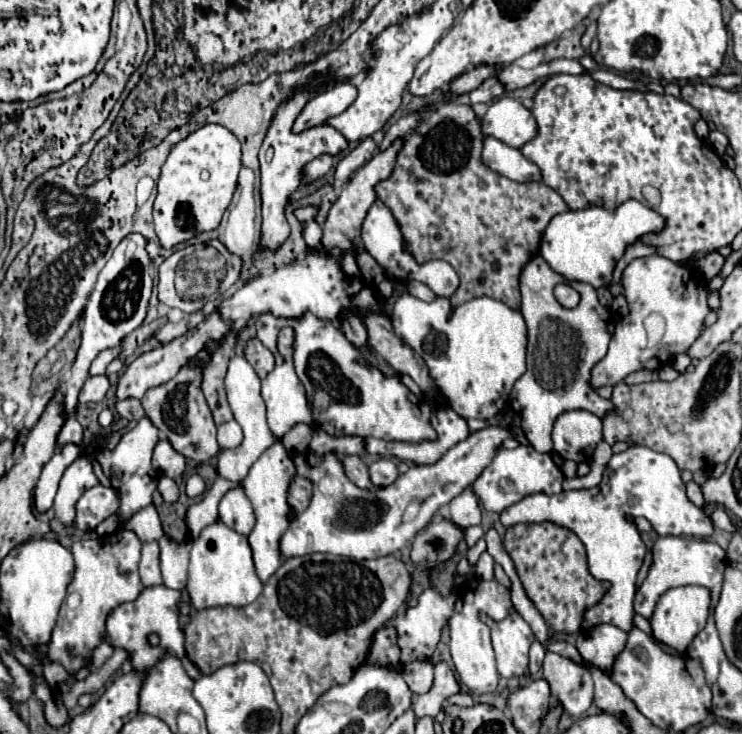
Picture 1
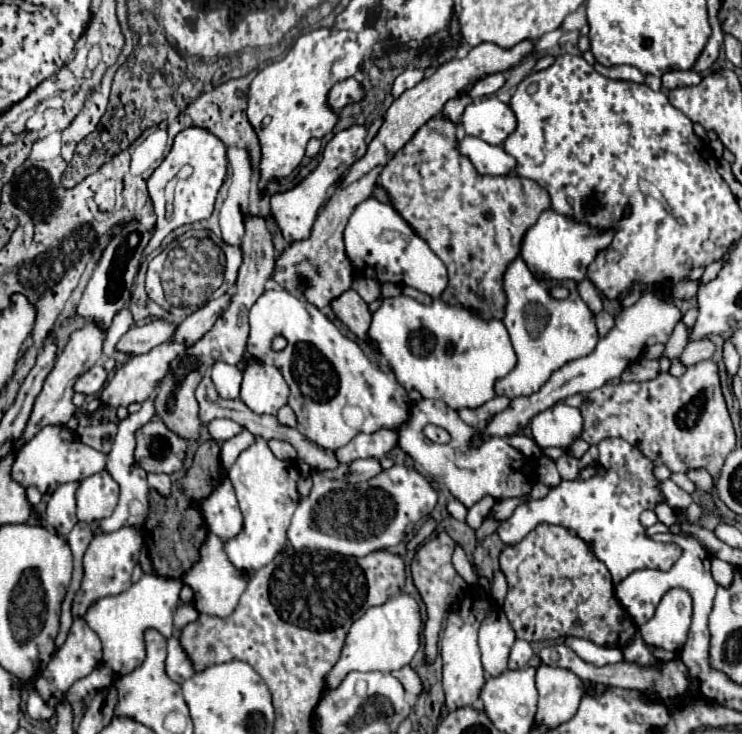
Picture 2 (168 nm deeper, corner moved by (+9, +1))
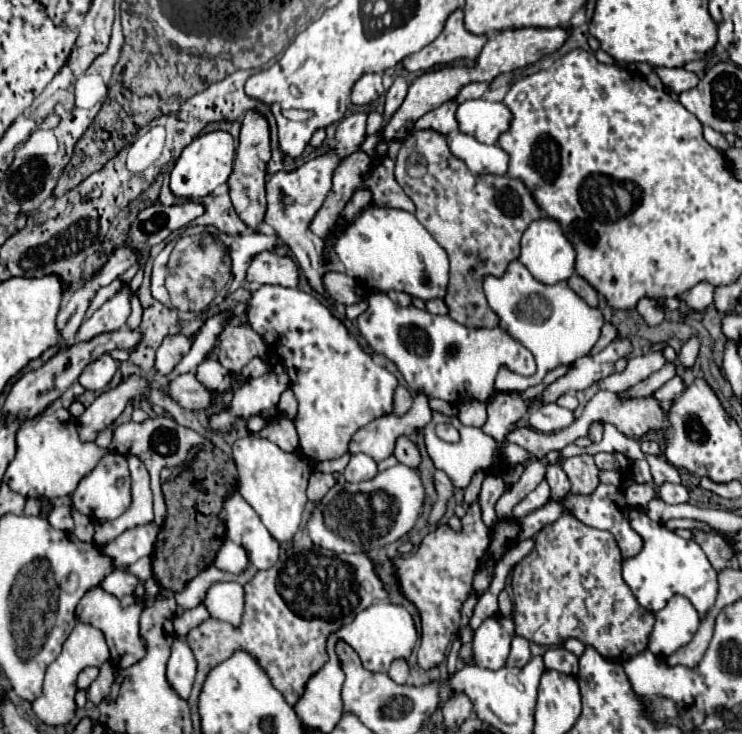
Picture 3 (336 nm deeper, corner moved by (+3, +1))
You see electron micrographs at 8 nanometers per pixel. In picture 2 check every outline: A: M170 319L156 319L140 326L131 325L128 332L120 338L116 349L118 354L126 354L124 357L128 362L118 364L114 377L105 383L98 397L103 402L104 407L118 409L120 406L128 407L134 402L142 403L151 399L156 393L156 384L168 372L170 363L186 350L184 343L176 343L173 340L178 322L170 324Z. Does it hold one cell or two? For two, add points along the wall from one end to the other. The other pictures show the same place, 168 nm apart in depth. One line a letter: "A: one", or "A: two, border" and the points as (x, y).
A: two, border (172, 339), (155, 345), (143, 353), (127, 356)

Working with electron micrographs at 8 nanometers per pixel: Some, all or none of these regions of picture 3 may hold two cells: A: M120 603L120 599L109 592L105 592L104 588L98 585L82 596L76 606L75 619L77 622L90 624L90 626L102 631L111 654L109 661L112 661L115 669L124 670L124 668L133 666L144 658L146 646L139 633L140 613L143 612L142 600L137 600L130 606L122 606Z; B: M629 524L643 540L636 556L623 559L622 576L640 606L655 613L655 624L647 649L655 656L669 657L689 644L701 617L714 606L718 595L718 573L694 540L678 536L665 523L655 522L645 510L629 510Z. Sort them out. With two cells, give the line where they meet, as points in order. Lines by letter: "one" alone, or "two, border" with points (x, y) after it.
A: one
B: two, border (655, 613), (672, 596), (679, 593), (693, 605), (700, 617)

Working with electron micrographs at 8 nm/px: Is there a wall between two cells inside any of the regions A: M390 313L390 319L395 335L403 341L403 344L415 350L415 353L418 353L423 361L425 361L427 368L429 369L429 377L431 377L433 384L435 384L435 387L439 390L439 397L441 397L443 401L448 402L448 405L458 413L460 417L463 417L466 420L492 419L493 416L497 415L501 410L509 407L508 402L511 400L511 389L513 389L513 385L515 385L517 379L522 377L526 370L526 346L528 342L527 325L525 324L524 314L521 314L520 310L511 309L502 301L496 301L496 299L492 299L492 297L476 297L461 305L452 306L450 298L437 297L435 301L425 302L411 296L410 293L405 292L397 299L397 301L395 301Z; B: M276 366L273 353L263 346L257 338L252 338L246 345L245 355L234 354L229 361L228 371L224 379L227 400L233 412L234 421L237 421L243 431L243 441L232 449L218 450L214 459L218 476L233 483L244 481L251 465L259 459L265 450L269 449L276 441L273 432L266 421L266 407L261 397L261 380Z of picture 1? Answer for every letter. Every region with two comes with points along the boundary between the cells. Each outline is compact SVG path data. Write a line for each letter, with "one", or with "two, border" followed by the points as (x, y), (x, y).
A: one
B: two, border (244, 356), (252, 368), (260, 380)

